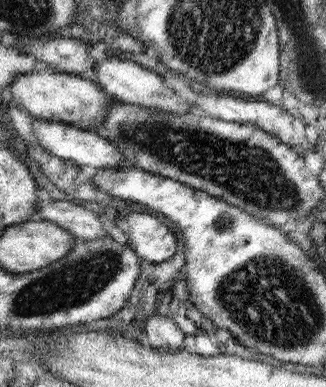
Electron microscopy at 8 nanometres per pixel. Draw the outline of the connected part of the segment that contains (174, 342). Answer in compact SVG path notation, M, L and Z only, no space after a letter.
M150 315L144 325L144 334L154 349L180 351L184 348L185 333L164 315Z

